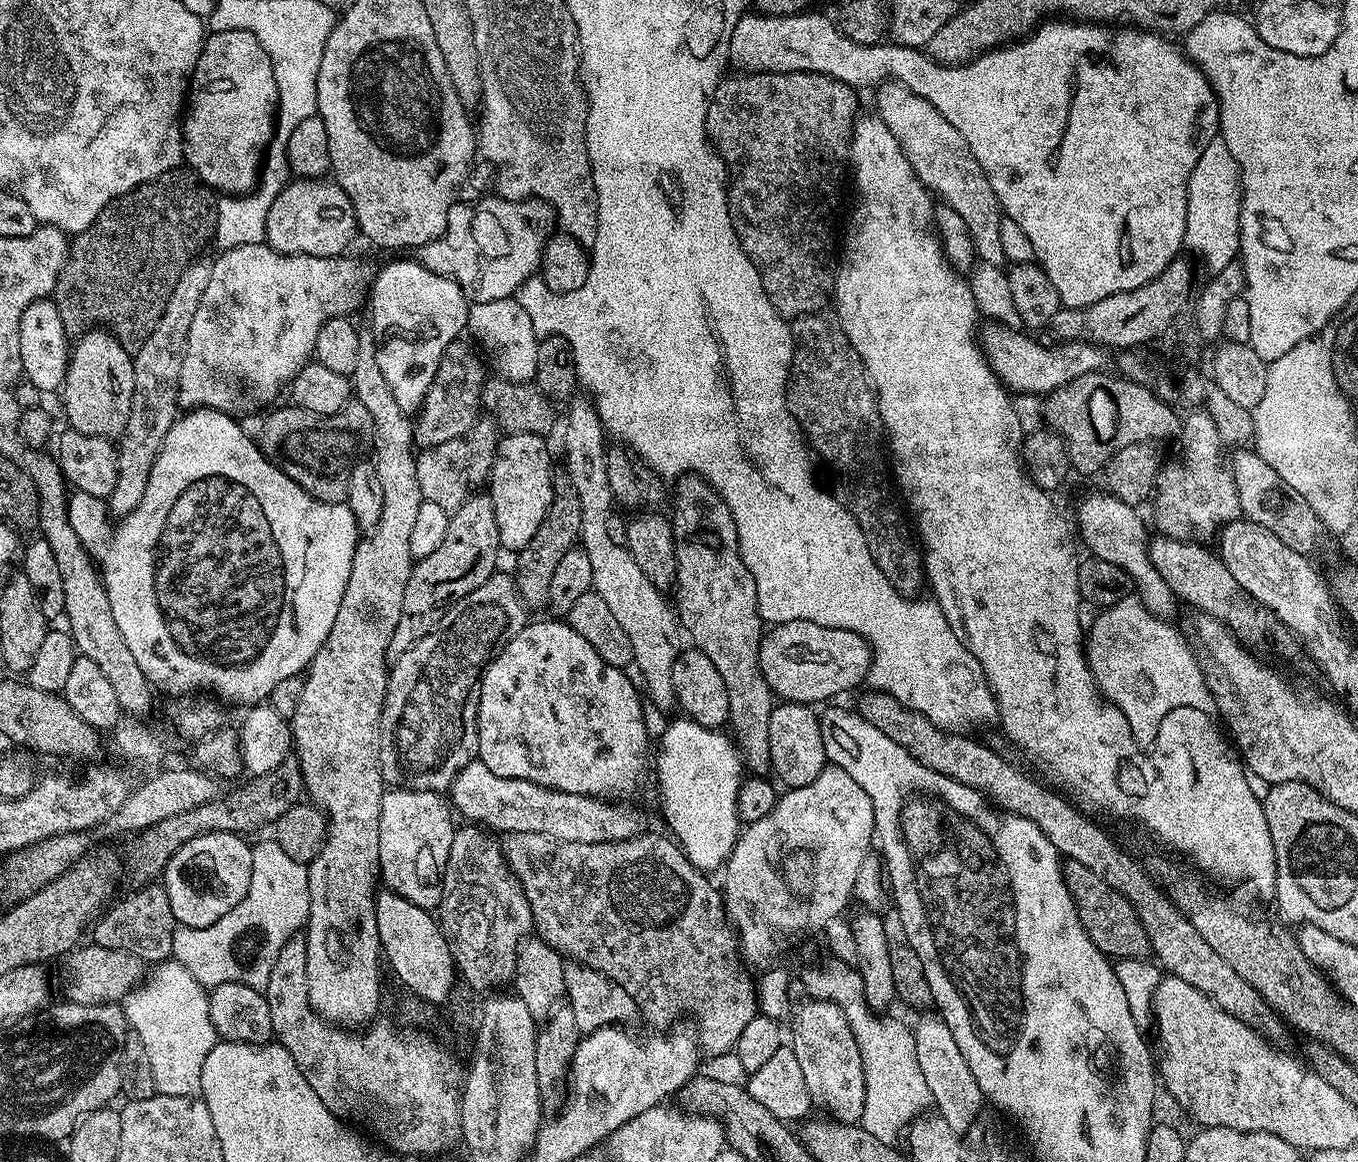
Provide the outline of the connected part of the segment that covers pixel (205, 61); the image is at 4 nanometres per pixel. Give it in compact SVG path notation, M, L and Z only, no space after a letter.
M226 30L225 32L213 32L205 39L204 49L196 63L196 69L192 71L190 87L186 97L186 111L182 116L182 131L184 133L184 158L187 167L195 172L209 188L220 194L247 194L256 186L262 157L272 140L274 131L274 117L276 115L276 83L274 82L274 66L270 54L246 30Z

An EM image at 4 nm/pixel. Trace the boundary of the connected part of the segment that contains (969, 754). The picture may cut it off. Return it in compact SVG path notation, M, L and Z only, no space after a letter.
M868 690L868 693L857 704L854 704L854 708L862 718L866 718L866 722L870 722L870 726L878 726L878 730L882 730L882 734L886 734L886 738L890 738L890 742L898 742L898 746L902 746L914 759L922 762L922 766L926 766L938 774L946 774L946 778L954 778L954 782L962 782L962 786L970 786L970 790L980 792L995 807L1034 822L1034 826L1038 826L1038 830L1042 830L1042 834L1046 834L1046 838L1050 838L1050 842L1056 847L1056 851L1060 853L1061 857L1082 862L1084 866L1090 866L1090 870L1094 870L1094 874L1098 874L1110 887L1118 890L1118 894L1122 894L1131 902L1148 935L1148 946L1151 955L1153 957L1157 956L1155 959L1158 961L1159 967L1167 975L1182 978L1182 982L1190 982L1190 986L1194 986L1202 995L1210 998L1222 1010L1226 1010L1226 1014L1238 1018L1238 1022L1250 1026L1256 1032L1259 1032L1265 1040L1280 1042L1276 1040L1283 1038L1286 1024L1280 1016L1273 1012L1262 994L1249 982L1239 977L1237 971L1222 959L1221 955L1206 942L1205 938L1202 938L1201 934L1198 934L1191 922L1171 900L1165 889L1145 871L1142 864L1139 864L1126 849L1119 848L1098 825L1091 824L1087 820L1089 817L1075 803L1069 802L1067 804L1062 797L1043 788L1038 781L1031 780L1026 773L1003 760L998 753L987 748L986 745L978 744L966 737L969 735L961 734L956 730L938 728L934 722L930 722L922 714L905 708L902 702L898 702L890 694Z

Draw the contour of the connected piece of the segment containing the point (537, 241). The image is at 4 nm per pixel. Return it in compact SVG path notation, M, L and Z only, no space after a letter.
M491 194L476 204L472 212L472 221L468 224L468 237L461 244L451 244L448 238L430 241L418 249L418 259L434 274L450 278L460 287L462 294L472 304L494 302L496 299L515 297L516 292L530 277L540 271L540 259L544 253L550 229L554 224L554 213L543 200L506 200L499 194Z

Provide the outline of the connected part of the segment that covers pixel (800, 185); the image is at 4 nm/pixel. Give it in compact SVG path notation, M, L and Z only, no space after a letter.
M741 71L740 76L731 76L731 74L725 75L721 79L720 84L714 90L714 94L708 99L708 113L706 114L706 130L708 131L709 141L715 149L719 152L726 169L728 171L728 209L730 210L730 218L734 222L734 230L738 234L740 239L740 244L746 250L746 254L754 262L754 266L758 270L758 274L762 278L762 286L766 290L766 294L770 298L770 302L776 309L780 311L780 315L785 318L795 318L798 316L807 316L809 314L819 313L824 310L824 307L829 307L830 297L834 292L834 252L832 256L832 211L836 208L836 199L840 196L840 179L843 178L844 172L846 176L846 165L850 160L850 145L852 142L852 126L856 123L858 119L858 111L856 112L856 96L858 96L857 89L851 88L849 84L843 84L838 82L834 78L829 76L823 76L817 72L745 72Z

